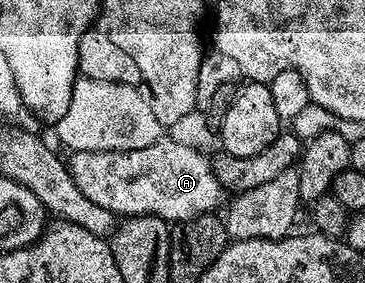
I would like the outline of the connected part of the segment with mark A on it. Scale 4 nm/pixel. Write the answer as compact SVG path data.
M162 138L142 150L129 152L73 152L66 163L74 186L90 202L120 218L160 216L169 222L183 222L215 213L216 207L225 203L226 189L216 177L213 161L176 140Z

